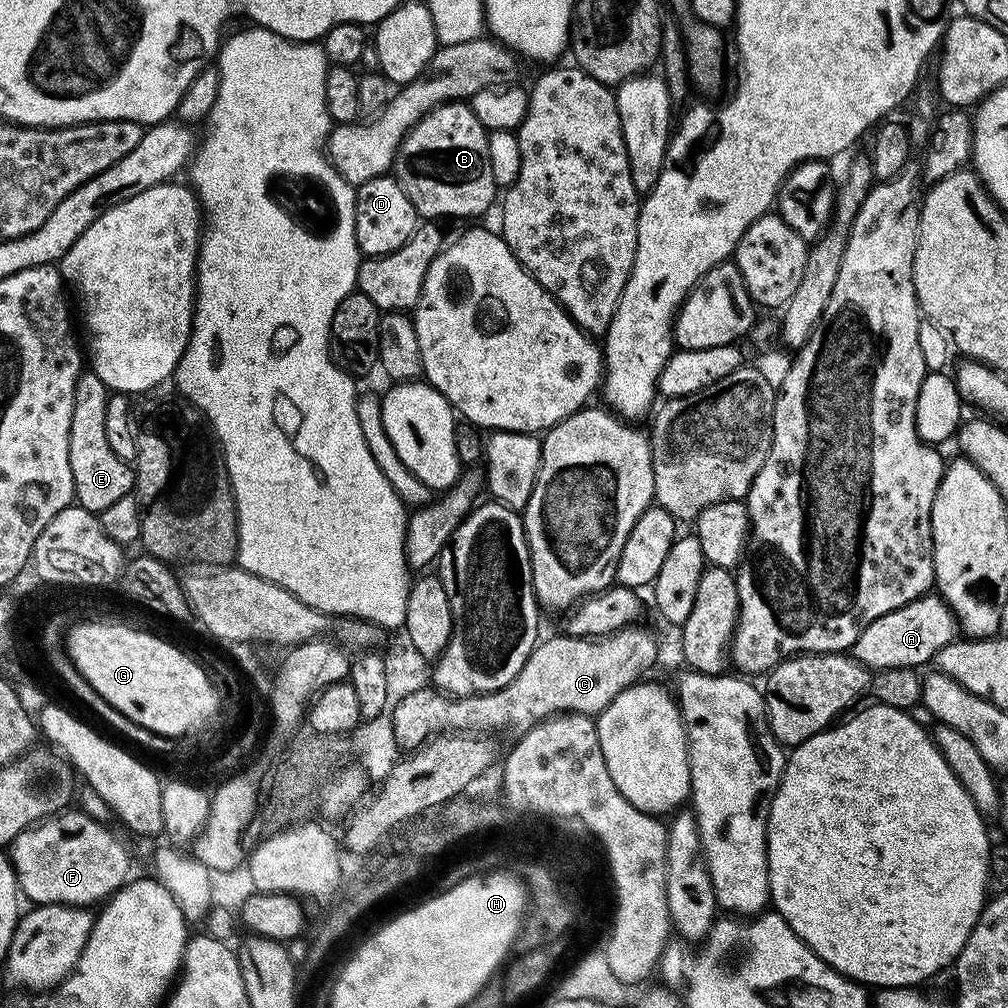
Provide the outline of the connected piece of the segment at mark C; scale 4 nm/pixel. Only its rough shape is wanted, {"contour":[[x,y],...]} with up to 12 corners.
{"contour":[[648,628],[541,639],[502,690],[427,686],[390,711],[397,745],[599,717],[656,664]]}

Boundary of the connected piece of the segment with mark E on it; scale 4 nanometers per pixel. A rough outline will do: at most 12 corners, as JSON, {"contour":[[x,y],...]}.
{"contour":[[74,386],[70,470],[77,505],[101,513],[134,488],[106,442],[110,390]]}

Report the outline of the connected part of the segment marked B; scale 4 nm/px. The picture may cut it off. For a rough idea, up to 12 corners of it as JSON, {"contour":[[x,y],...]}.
{"contour":[[468,102],[409,130],[394,177],[420,218],[480,216],[498,189]]}

